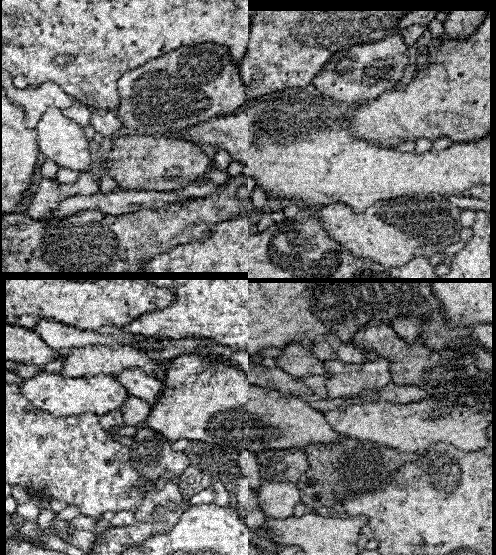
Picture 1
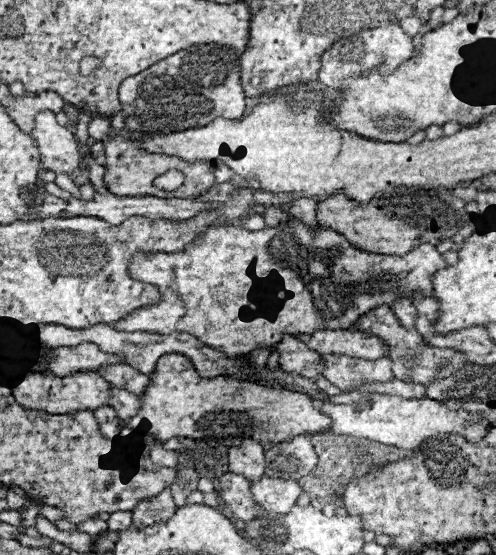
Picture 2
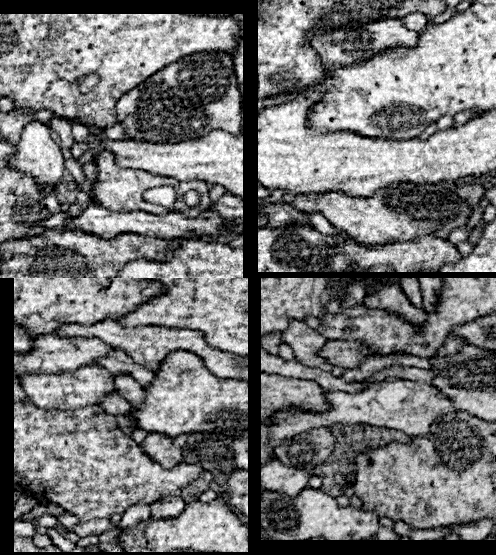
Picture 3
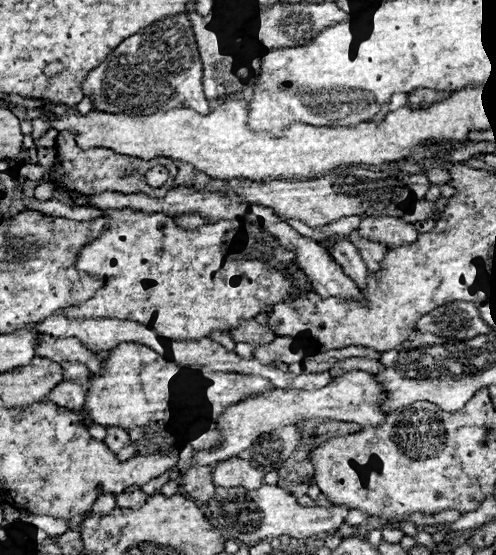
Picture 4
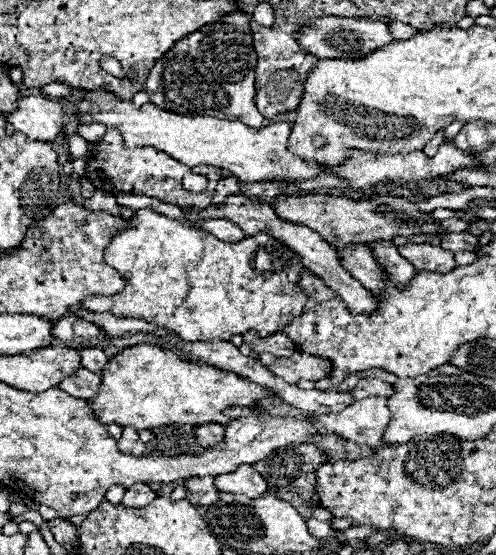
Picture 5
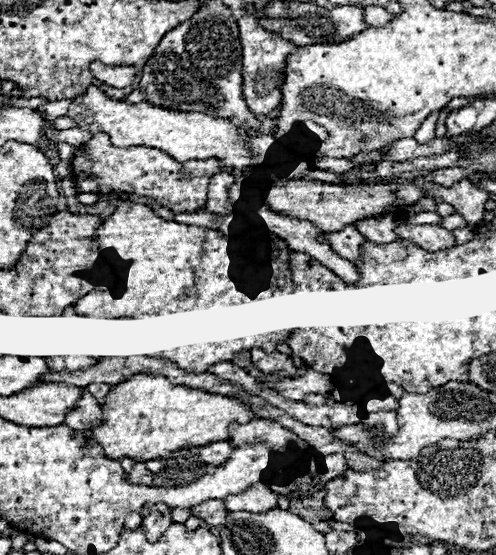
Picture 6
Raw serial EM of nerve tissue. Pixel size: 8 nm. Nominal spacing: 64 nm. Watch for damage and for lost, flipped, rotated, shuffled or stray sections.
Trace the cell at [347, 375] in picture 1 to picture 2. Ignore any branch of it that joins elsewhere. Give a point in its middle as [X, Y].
[349, 374]

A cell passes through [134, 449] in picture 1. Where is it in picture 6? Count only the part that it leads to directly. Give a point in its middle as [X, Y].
[140, 475]

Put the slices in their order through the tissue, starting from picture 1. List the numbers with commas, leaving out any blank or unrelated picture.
1, 2, 3, 4, 5, 6

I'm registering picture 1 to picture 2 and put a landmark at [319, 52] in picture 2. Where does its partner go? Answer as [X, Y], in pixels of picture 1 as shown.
[312, 63]

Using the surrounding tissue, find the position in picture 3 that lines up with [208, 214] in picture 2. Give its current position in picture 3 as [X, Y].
[202, 227]

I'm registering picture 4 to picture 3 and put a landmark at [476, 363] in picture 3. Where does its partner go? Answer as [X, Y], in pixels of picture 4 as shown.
[433, 352]

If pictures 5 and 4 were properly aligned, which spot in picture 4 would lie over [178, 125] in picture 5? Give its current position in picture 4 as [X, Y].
[129, 124]

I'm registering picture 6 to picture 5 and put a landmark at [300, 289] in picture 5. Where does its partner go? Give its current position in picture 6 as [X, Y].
[300, 276]

